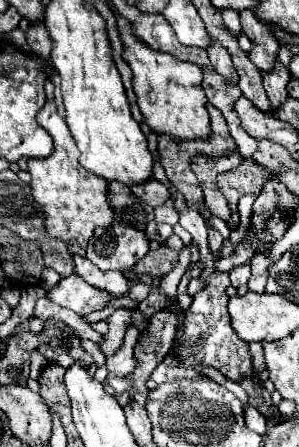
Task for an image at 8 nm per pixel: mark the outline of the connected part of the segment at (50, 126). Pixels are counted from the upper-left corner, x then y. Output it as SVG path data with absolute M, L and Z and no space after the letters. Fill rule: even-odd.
M54 100L44 104L36 120L54 138L54 150L48 158L28 160L28 172L32 174L32 196L42 206L46 214L46 228L52 236L64 240L66 244L86 248L92 232L100 226L110 226L114 220L114 210L108 202L108 180L100 178L98 174L88 174L88 170L80 166L80 152L64 118L58 114Z

